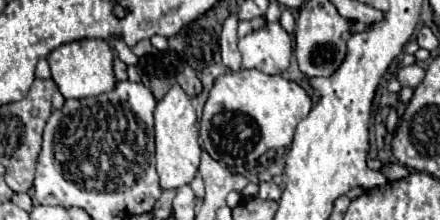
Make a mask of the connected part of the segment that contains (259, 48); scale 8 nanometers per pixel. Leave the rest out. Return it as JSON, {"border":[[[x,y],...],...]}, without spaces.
{"border":[[[279,22],[247,34],[239,40],[243,54],[243,68],[255,68],[265,74],[281,74],[291,62],[291,36],[281,28]]]}

